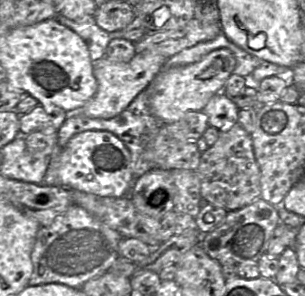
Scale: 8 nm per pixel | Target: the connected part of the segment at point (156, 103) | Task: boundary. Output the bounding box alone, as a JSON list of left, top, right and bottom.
[149,48,236,123]

